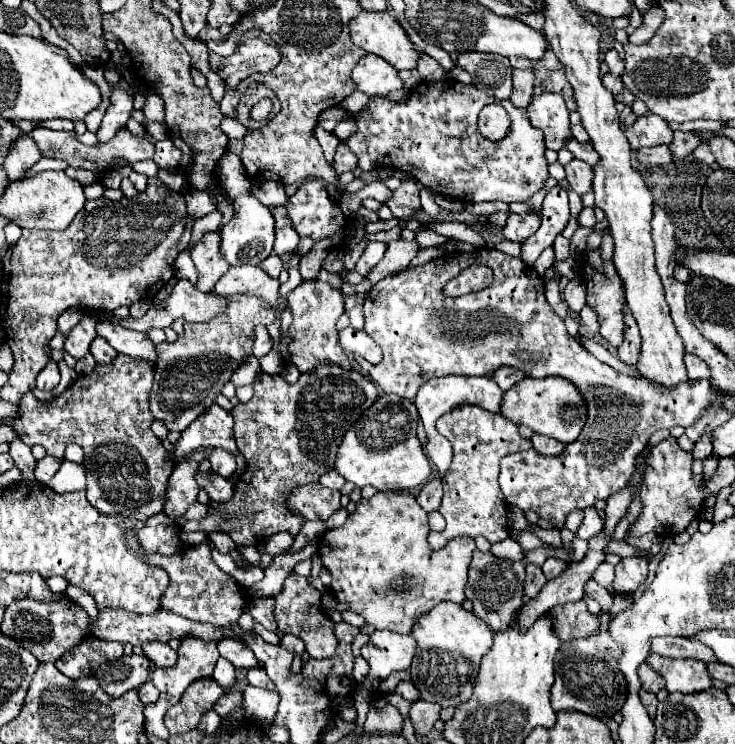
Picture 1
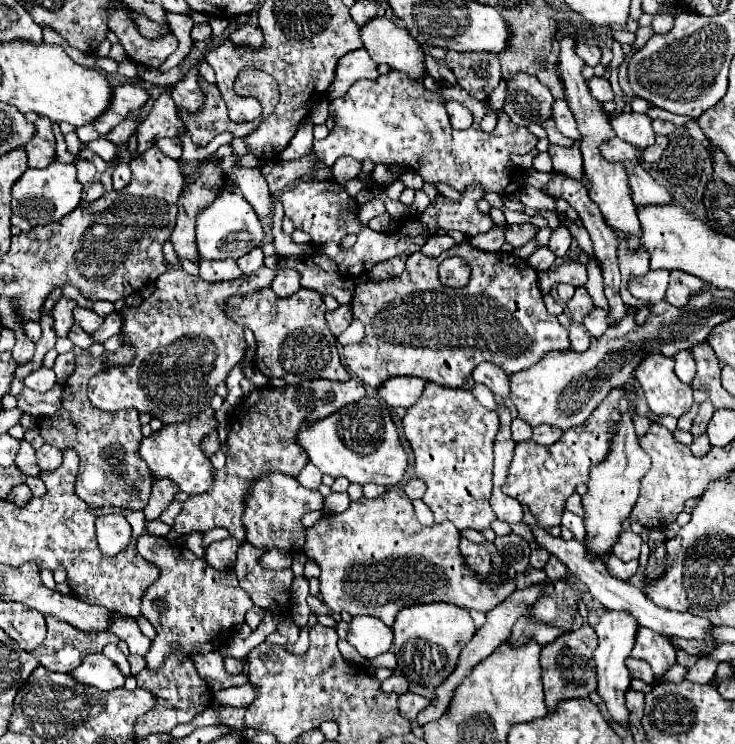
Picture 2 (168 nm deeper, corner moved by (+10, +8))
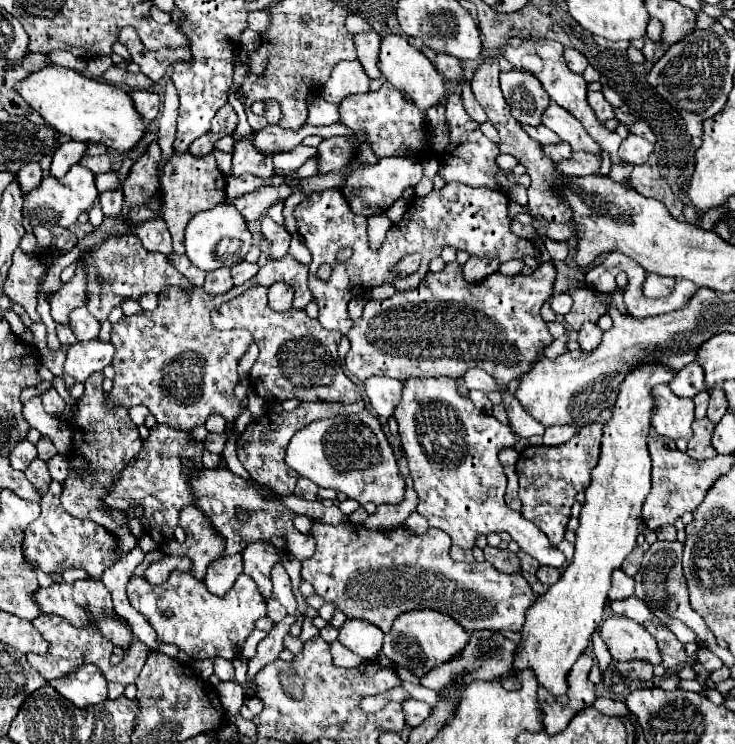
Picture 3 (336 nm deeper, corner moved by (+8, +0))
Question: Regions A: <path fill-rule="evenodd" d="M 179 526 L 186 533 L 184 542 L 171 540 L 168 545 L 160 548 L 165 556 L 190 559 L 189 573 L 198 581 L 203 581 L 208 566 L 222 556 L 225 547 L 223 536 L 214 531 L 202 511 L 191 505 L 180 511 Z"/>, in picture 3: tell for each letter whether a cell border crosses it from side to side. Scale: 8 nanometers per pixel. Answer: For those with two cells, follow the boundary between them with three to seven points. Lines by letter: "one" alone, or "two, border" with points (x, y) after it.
A: one

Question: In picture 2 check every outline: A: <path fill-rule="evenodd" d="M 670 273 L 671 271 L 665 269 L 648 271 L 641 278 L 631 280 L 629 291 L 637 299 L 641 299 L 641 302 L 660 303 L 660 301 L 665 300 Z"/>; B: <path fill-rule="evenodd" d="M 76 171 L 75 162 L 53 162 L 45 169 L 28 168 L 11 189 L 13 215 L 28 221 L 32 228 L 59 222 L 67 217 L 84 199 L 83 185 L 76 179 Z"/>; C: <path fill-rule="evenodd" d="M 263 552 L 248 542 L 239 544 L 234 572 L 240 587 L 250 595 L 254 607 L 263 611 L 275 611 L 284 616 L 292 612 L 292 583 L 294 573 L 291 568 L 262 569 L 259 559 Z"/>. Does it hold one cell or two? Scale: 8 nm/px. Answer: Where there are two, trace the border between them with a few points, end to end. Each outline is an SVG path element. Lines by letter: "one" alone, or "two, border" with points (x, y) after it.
A: one
B: one
C: one

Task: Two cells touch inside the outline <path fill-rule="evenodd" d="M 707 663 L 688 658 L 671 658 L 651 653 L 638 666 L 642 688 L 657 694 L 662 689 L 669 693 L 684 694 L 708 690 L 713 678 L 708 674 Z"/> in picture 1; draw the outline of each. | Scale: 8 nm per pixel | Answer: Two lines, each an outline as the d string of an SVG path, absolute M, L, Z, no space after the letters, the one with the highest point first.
M651 653L645 663L652 666L665 682L669 693L684 694L708 690L713 686L713 678L708 674L706 664L688 658L671 658Z
M645 662L638 666L637 673L641 679L642 688L649 691L649 693L657 694L658 691L665 689L665 682L662 676L652 669L651 665Z

